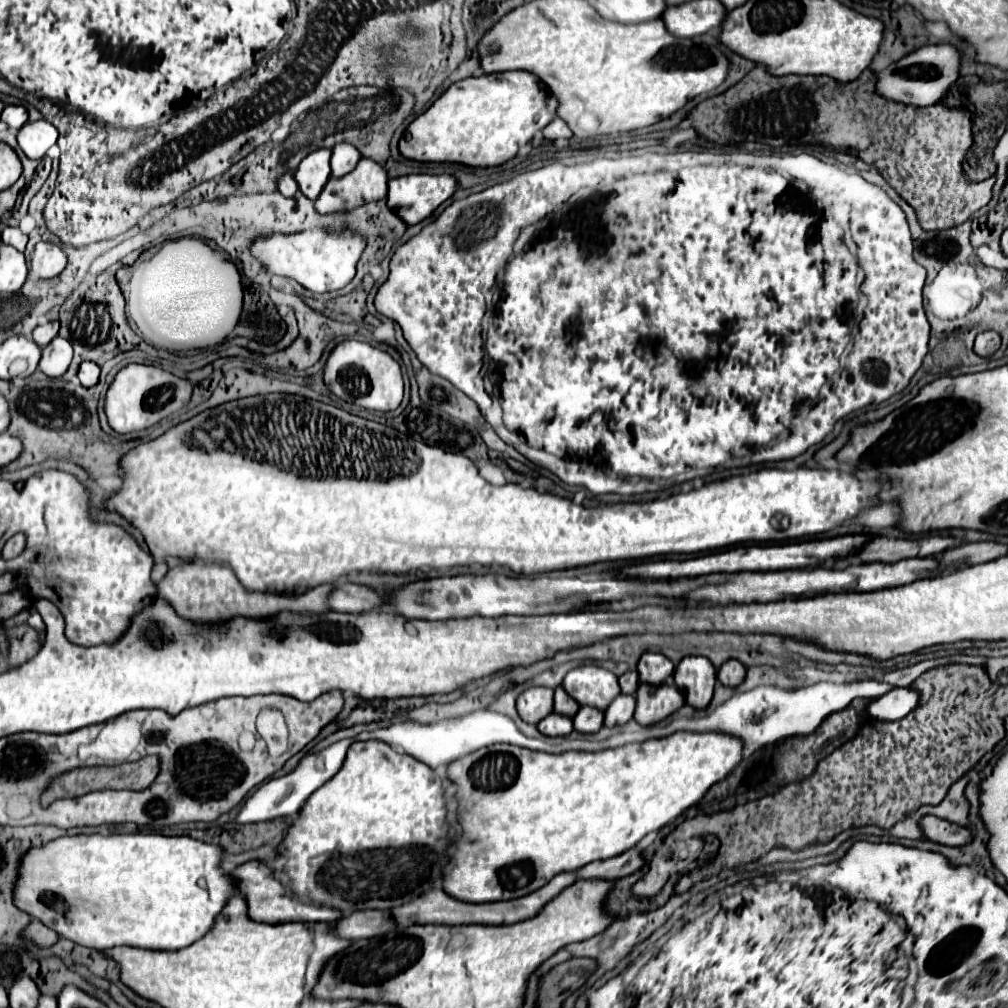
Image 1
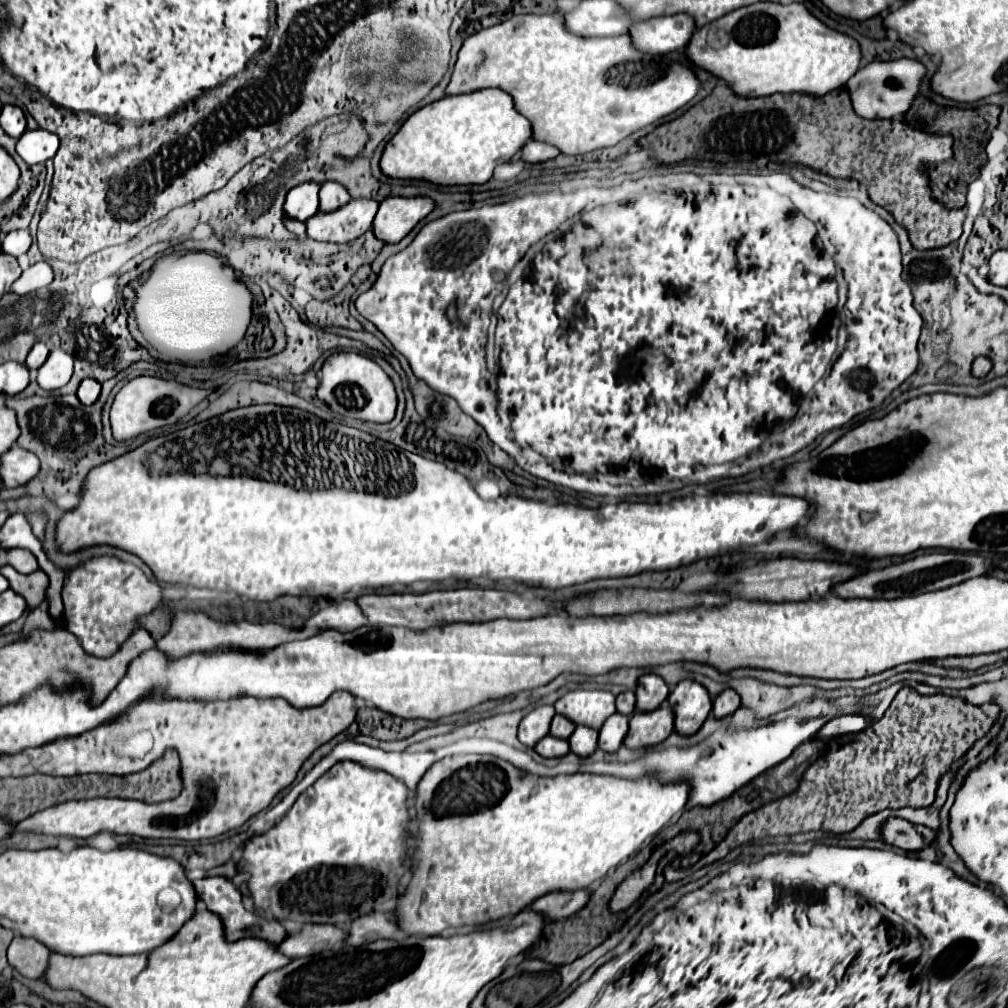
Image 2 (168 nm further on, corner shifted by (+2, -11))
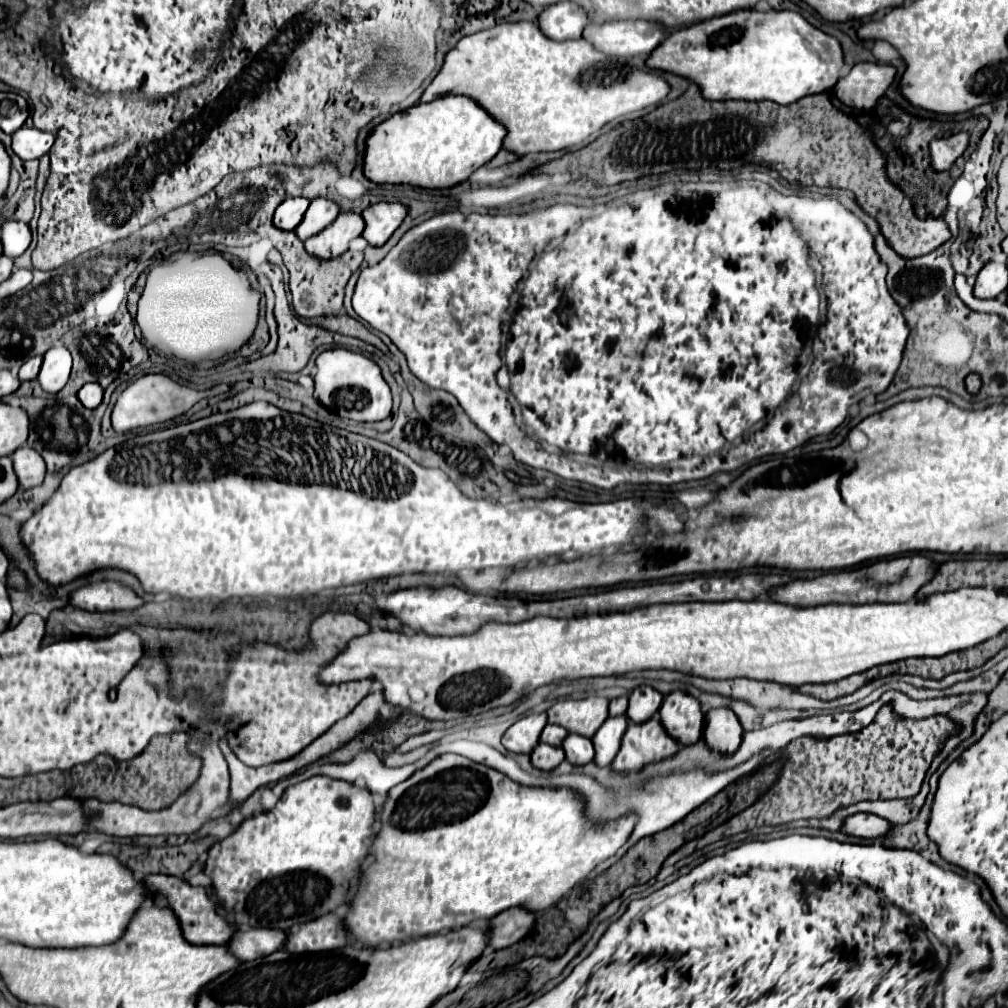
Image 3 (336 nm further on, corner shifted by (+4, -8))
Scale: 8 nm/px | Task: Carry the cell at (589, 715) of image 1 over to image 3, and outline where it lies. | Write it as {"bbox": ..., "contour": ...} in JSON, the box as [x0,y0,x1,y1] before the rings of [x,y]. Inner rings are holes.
{"bbox":[562,733,594,765],"contour":[[[570,733],[566,741],[562,743],[562,749],[566,753],[566,761],[572,765],[586,765],[594,759],[594,747],[592,741],[580,735]]]}

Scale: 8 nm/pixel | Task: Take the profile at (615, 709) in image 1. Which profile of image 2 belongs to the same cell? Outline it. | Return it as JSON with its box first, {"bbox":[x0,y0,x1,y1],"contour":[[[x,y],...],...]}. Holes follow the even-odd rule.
{"bbox":[598,712,628,752],"contour":[[[620,712],[612,714],[600,728],[598,748],[602,748],[604,752],[616,752],[620,748],[620,744],[624,742],[626,732],[628,732],[628,716],[624,716]]]}

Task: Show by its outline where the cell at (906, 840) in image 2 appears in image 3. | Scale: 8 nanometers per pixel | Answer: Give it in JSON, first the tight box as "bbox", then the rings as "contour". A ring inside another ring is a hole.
{"bbox":[840,813,890,839],"contour":[[[854,813],[854,815],[846,817],[840,831],[846,835],[854,835],[854,837],[874,839],[874,837],[880,837],[882,833],[886,833],[886,829],[890,829],[888,821],[878,819],[870,813]]]}

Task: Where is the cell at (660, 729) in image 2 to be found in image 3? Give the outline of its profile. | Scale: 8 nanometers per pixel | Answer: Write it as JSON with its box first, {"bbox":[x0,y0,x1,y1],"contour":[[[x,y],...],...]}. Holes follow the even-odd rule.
{"bbox":[610,717,680,773],"contour":[[[656,717],[646,723],[628,723],[628,729],[622,739],[622,747],[614,761],[610,763],[614,773],[634,773],[644,769],[650,763],[658,763],[662,759],[678,753],[680,745],[664,731]]]}

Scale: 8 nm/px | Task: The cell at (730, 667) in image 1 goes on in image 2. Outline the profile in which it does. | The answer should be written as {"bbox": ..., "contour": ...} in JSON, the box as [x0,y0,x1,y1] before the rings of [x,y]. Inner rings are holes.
{"bbox":[712,688,740,716],"contour":[[[726,688],[726,690],[722,690],[722,692],[714,698],[712,714],[714,714],[714,716],[730,716],[738,706],[740,706],[740,696],[736,694],[736,690]]]}

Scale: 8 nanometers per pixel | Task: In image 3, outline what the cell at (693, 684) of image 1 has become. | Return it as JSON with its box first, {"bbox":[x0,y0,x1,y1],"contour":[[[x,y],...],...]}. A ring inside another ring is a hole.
{"bbox":[660,691,704,745],"contour":[[[682,691],[670,693],[660,707],[660,721],[680,745],[692,745],[702,737],[704,713],[700,703]]]}

